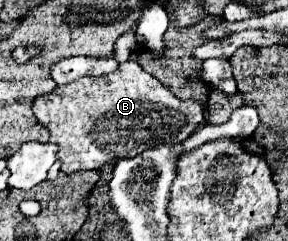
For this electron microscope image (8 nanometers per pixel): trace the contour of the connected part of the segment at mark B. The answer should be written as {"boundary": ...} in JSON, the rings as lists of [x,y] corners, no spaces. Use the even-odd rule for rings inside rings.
{"boundary":[[[135,60],[119,64],[115,74],[121,74],[115,78],[115,82],[113,74],[105,78],[83,78],[65,86],[57,86],[51,94],[43,94],[33,100],[33,112],[37,120],[49,128],[51,142],[59,146],[57,158],[61,160],[61,170],[65,174],[77,170],[99,170],[103,164],[115,166],[121,158],[133,158],[151,146],[159,146],[165,142],[183,142],[205,120],[199,102],[175,98],[171,90],[167,90],[155,76],[145,72]]]}

